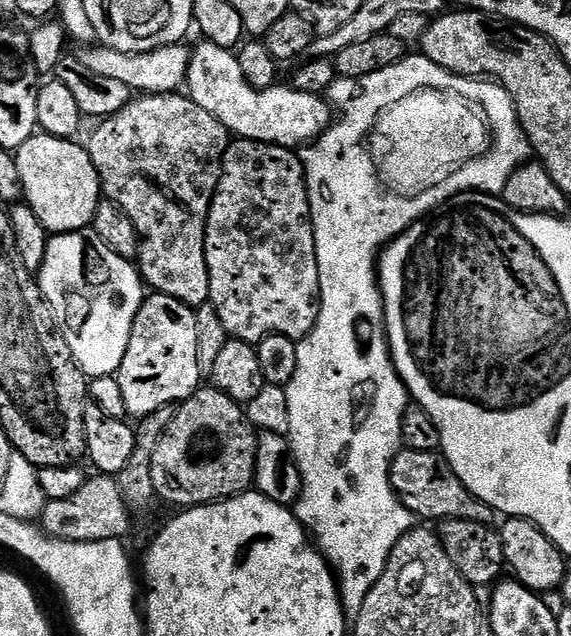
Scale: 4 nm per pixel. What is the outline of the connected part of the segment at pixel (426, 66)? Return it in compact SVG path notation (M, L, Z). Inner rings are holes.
M421 53L408 54L401 62L389 65L389 69L369 73L369 77L336 78L335 84L325 95L332 108L338 112L337 118L314 143L304 146L301 151L317 245L319 316L311 332L298 340L297 373L293 373L293 381L289 381L286 388L291 430L289 442L303 482L293 510L303 530L334 571L344 612L354 617L358 615L369 589L373 589L381 577L393 553L393 545L397 545L404 533L417 523L411 511L401 505L391 484L391 462L401 450L401 417L409 406L409 396L402 377L395 372L391 347L387 344L383 292L379 289L377 274L381 249L453 196L464 191L490 192L492 189L503 188L511 174L528 162L532 149L527 142L527 134L519 123L515 103L504 87L486 78L469 79L466 75L449 73L441 69L441 65L433 65L433 61ZM415 87L451 87L451 91L461 91L476 99L476 102L483 103L487 114L491 116L491 123L495 124L495 154L487 156L482 162L472 163L453 180L443 183L443 186L434 191L428 191L420 199L411 199L411 203L379 199L379 187L375 187L375 171L371 171L371 163L367 163L367 155L363 155L363 147L359 147L359 143L363 143L363 131L367 131L367 123L375 119L375 111L379 111L379 107L387 107L387 103L395 103L396 99L403 99L407 91L415 91Z

